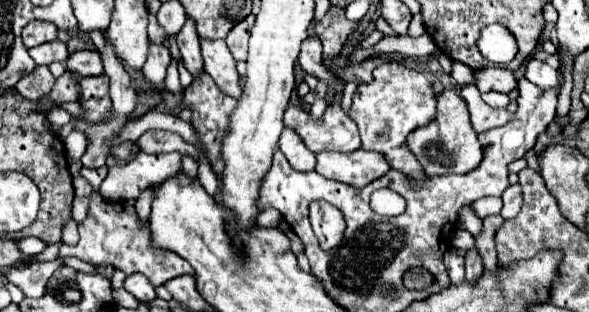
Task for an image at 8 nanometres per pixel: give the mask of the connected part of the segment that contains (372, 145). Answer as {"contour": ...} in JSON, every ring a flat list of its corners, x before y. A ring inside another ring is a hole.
{"contour":[[384,62,374,70,374,80,370,84,358,86,352,96,348,116,358,126,364,150,380,152,392,168,408,174,416,182,422,182,426,174,422,166,418,166,418,160,410,154,410,150,406,150,406,136,418,126,430,122,434,118,434,110,434,88,424,74,398,62]]}

